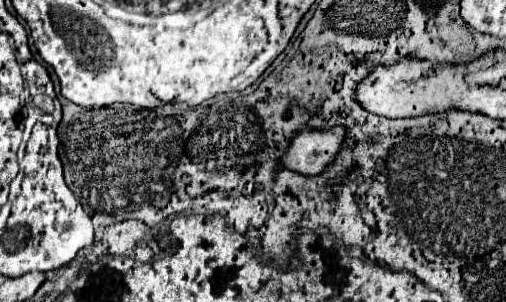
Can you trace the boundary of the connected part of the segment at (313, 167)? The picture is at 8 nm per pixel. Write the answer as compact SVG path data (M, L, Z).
M338 124L328 130L302 130L280 156L280 166L302 176L318 176L328 170L346 144L348 128Z

